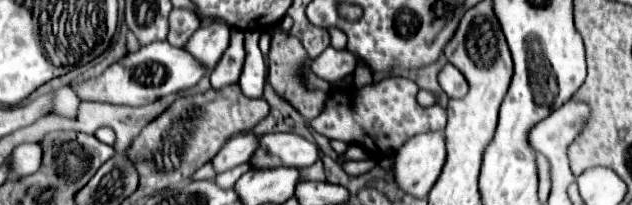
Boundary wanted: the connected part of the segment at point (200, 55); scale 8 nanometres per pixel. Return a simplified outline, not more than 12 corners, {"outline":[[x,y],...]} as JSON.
{"outline":[[203,24],[185,44],[213,70],[227,50],[231,28]]}

